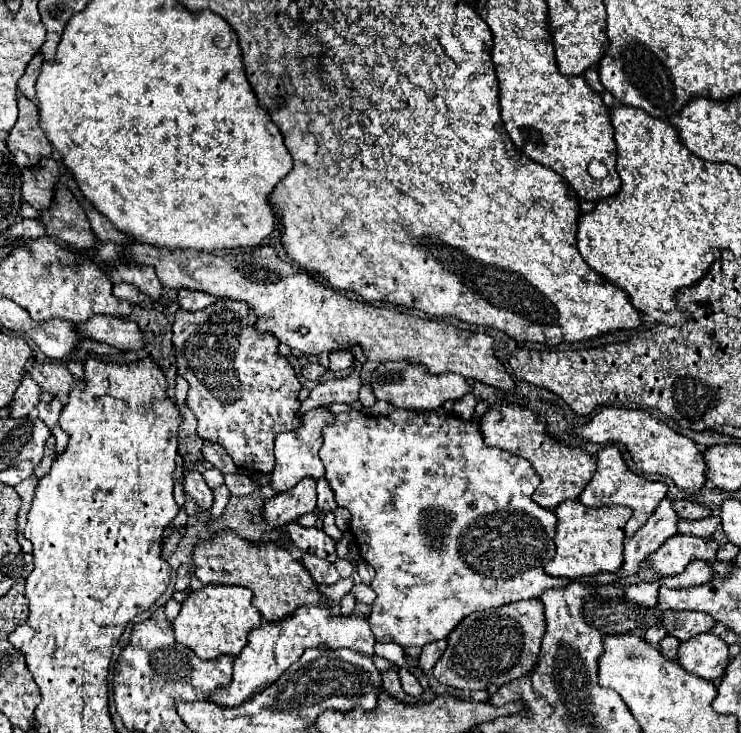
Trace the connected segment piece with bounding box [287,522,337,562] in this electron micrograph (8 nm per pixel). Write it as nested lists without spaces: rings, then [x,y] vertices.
[[[291,522],[287,526],[287,532],[289,532],[289,538],[293,540],[293,544],[297,548],[301,548],[303,552],[307,554],[315,554],[319,558],[327,558],[329,562],[335,562],[337,560],[337,554],[335,554],[335,542],[319,528],[305,528],[297,522]]]

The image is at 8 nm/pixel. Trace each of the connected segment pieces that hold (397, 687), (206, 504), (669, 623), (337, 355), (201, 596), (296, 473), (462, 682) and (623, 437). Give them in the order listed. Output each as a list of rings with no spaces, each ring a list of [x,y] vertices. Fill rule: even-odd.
[[[395,666],[389,668],[389,670],[383,670],[383,672],[381,672],[381,678],[383,678],[383,688],[385,688],[387,692],[391,692],[391,694],[393,694],[397,700],[401,700],[401,702],[411,702],[411,696],[405,694],[403,688],[401,688],[401,682],[399,682],[397,668],[395,668]]]
[[[185,472],[183,490],[185,490],[185,494],[189,498],[193,498],[197,502],[197,506],[201,510],[211,510],[211,506],[213,506],[213,492],[209,490],[209,486],[205,484],[205,480],[201,478],[199,472]]]
[[[665,612],[661,618],[661,624],[667,628],[669,634],[673,634],[675,638],[679,638],[681,642],[709,632],[717,622],[713,618],[709,618],[709,614],[703,612]]]
[[[331,352],[329,354],[329,368],[333,372],[337,370],[345,370],[345,368],[351,368],[355,364],[355,358],[349,354],[349,352]]]
[[[203,586],[189,594],[183,602],[179,616],[173,620],[173,630],[177,642],[191,648],[199,658],[211,660],[221,654],[239,656],[247,644],[247,636],[253,628],[263,624],[261,612],[251,604],[253,592],[243,586]]]
[[[315,408],[303,414],[303,426],[291,432],[281,432],[275,438],[275,470],[271,472],[271,488],[279,492],[291,490],[299,480],[323,478],[323,464],[319,460],[319,448],[321,448],[321,428],[333,420],[333,414],[327,412],[327,408]]]
[[[521,600],[513,602],[509,606],[489,608],[485,612],[477,612],[473,616],[467,616],[451,634],[449,644],[443,656],[437,660],[433,674],[441,684],[447,684],[451,688],[471,692],[471,690],[487,690],[491,684],[507,684],[521,676],[525,676],[535,664],[537,654],[541,648],[541,638],[545,634],[545,614],[543,614],[543,602],[541,600]]]
[[[601,408],[601,412],[585,426],[575,430],[579,438],[591,440],[595,444],[625,444],[631,452],[635,464],[649,474],[659,474],[671,478],[681,490],[685,492],[699,492],[707,482],[707,464],[701,456],[699,446],[687,438],[677,434],[673,428],[669,428],[663,420],[653,418],[645,410],[627,410],[627,408]]]

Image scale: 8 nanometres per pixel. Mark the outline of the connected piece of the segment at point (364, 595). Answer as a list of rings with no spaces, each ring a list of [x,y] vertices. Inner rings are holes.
[[[355,584],[355,586],[351,588],[351,592],[353,592],[353,596],[355,596],[357,600],[361,600],[361,602],[365,602],[365,604],[373,604],[373,600],[375,600],[375,592],[373,592],[371,586],[367,586],[367,584]]]

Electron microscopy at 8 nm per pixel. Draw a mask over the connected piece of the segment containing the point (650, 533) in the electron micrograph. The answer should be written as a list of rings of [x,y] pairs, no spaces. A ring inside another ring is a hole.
[[[665,498],[659,508],[655,510],[655,514],[647,520],[647,524],[635,532],[635,536],[625,538],[625,560],[621,570],[609,574],[609,572],[599,572],[593,576],[585,576],[585,578],[577,578],[577,582],[589,584],[589,586],[603,586],[603,584],[613,584],[617,580],[623,580],[627,576],[637,574],[637,570],[641,568],[641,564],[649,558],[649,554],[653,554],[667,538],[671,538],[677,532],[677,514],[673,512],[671,500]]]

